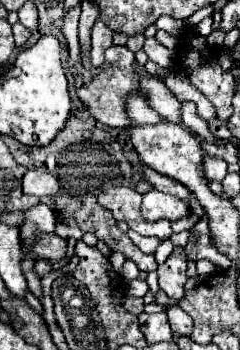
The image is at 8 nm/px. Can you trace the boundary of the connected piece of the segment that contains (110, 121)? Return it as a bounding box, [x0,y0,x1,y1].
[78,46,140,130]

